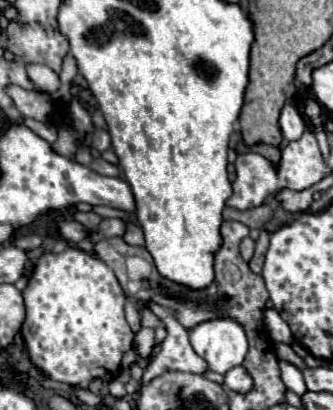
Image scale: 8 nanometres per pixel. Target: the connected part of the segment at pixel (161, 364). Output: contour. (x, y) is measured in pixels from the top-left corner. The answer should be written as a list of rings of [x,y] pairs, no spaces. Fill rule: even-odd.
[[[152,304],[150,310],[164,322],[168,336],[162,342],[160,354],[150,362],[142,376],[142,384],[148,384],[152,378],[164,374],[166,370],[182,370],[192,374],[202,374],[208,366],[206,362],[192,350],[188,340],[188,330],[174,318],[174,314],[158,304]]]

